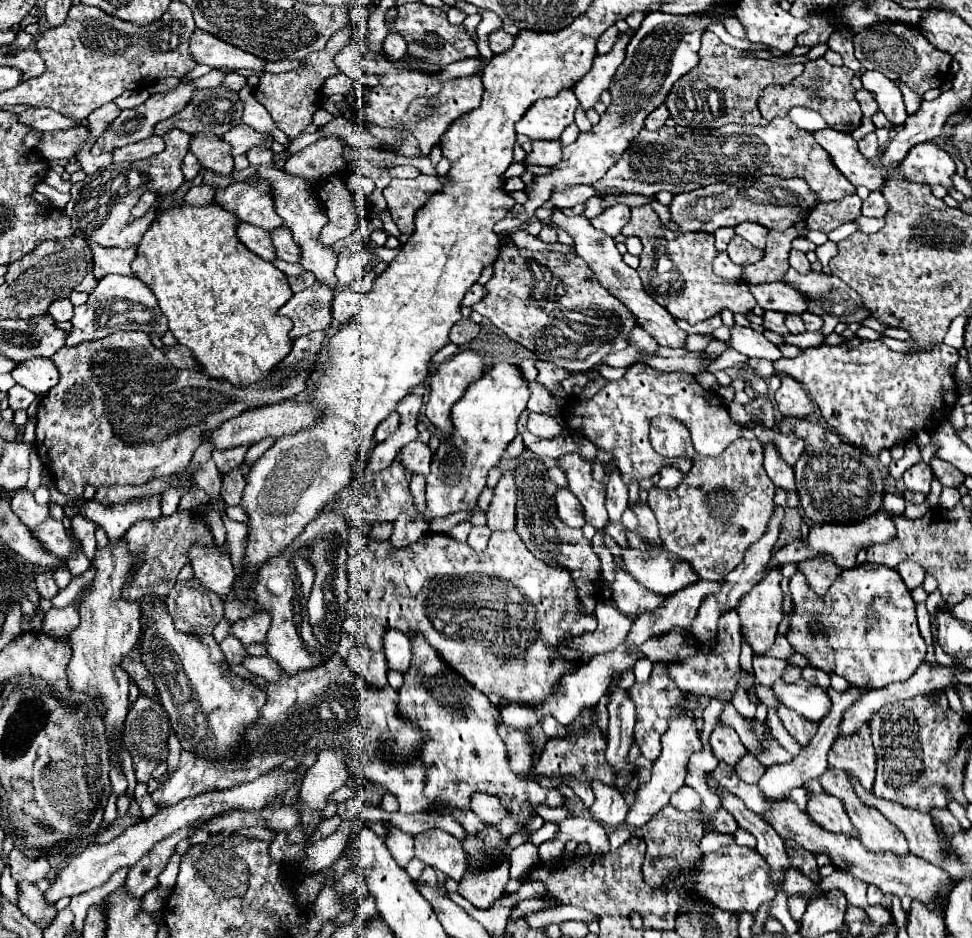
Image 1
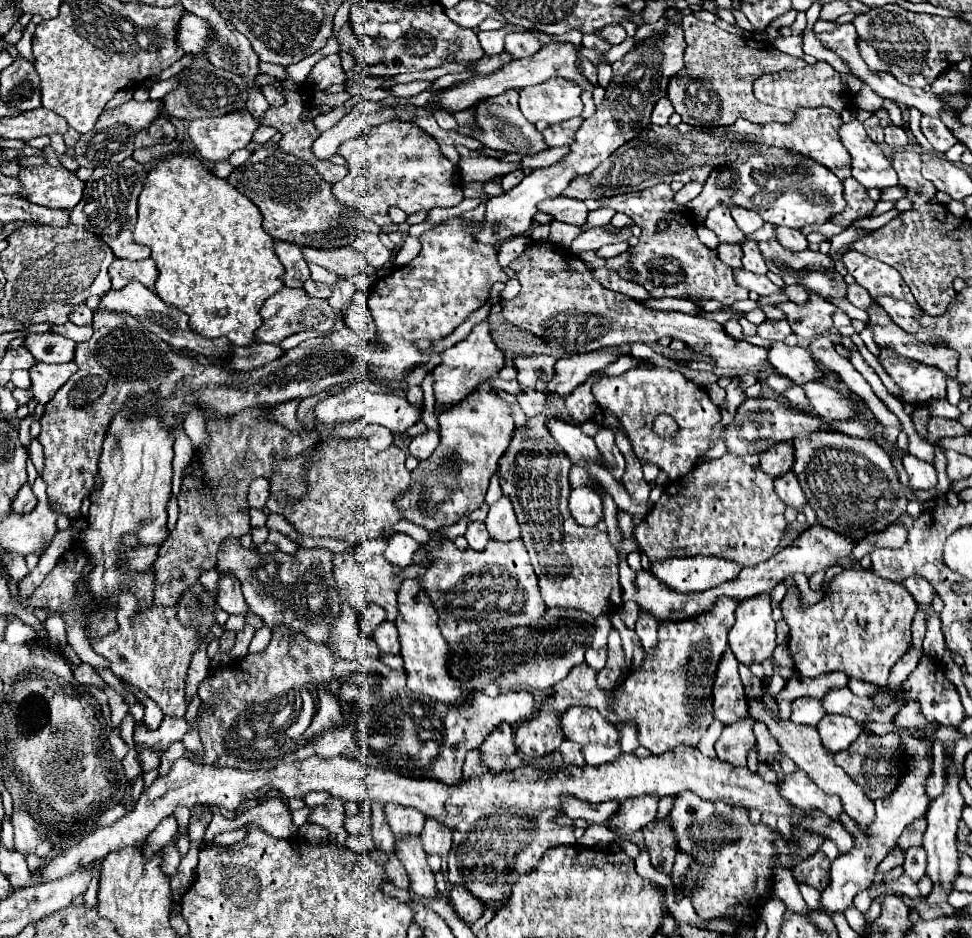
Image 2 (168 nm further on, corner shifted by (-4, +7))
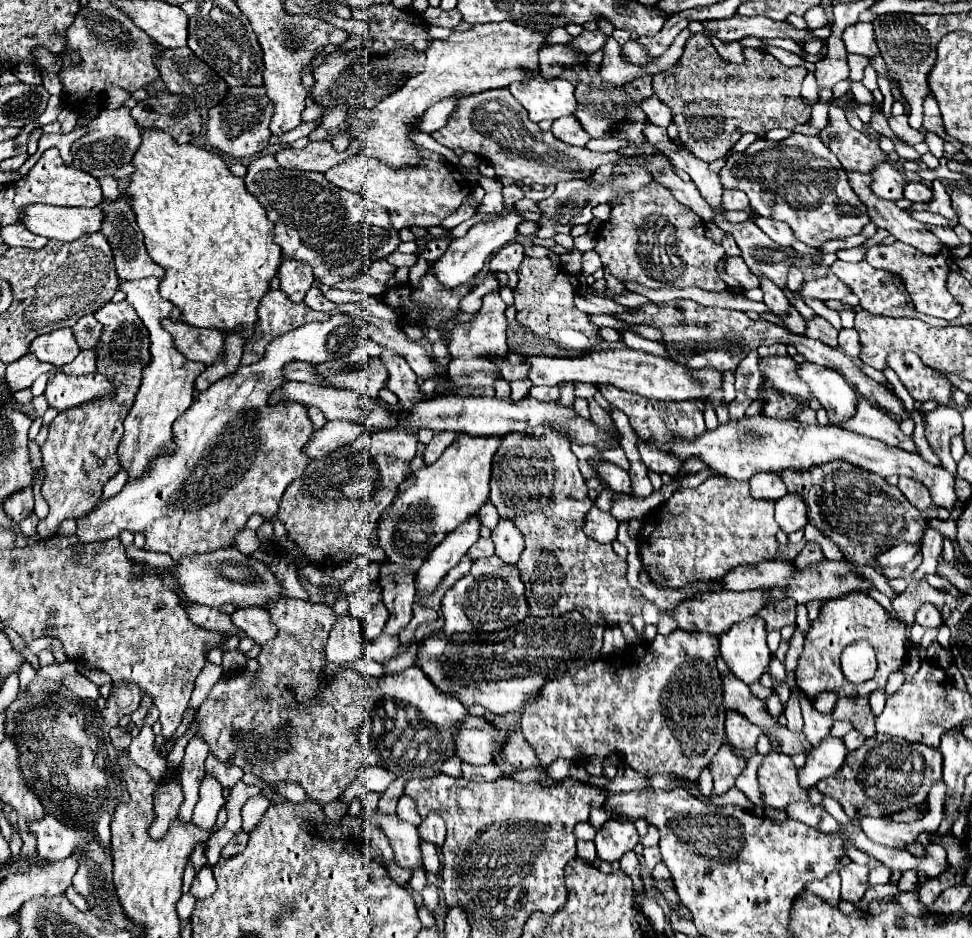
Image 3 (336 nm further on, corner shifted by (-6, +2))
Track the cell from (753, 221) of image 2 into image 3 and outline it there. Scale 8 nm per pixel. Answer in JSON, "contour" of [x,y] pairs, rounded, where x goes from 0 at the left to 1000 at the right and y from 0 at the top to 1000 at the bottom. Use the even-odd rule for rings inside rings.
{"contour":[[[744,204],[744,221],[746,223],[754,223],[754,225],[771,225],[771,231],[769,236],[777,236],[777,227],[773,225],[771,221],[771,214],[769,214],[769,208],[764,204]]]}

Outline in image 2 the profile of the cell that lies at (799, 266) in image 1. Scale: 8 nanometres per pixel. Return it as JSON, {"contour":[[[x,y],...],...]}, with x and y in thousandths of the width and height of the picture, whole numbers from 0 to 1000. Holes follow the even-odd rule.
{"contour":[[[797,241],[797,249],[803,262],[812,264],[812,267],[828,267],[830,264],[830,256],[828,252],[818,245],[818,243],[808,243],[808,241]]]}

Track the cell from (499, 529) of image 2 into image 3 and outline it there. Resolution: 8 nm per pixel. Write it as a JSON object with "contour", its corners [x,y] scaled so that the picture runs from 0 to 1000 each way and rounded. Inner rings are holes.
{"contour":[[[513,553],[511,562],[505,568],[509,579],[509,592],[520,600],[532,600],[538,587],[538,568],[526,553]]]}

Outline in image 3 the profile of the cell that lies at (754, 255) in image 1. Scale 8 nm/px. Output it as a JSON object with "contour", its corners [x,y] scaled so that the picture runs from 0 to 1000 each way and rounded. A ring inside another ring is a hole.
{"contour":[[[783,295],[783,310],[787,312],[785,323],[787,323],[797,336],[808,336],[808,334],[810,334],[810,329],[812,329],[814,325],[812,325],[810,317],[806,314],[806,310],[803,310],[795,300]]]}

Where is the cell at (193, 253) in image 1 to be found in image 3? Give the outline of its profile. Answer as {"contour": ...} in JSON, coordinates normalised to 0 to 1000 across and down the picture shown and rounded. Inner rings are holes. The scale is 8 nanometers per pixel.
{"contour":[[[149,138],[145,142],[145,146],[147,146],[147,152],[145,152],[145,157],[141,159],[141,163],[137,167],[139,184],[135,187],[135,195],[131,199],[131,206],[137,210],[137,225],[139,225],[139,231],[141,231],[141,240],[149,251],[151,270],[170,287],[170,295],[166,297],[166,306],[164,306],[166,317],[176,321],[180,327],[184,327],[186,329],[186,340],[190,344],[194,344],[194,346],[225,351],[225,353],[231,353],[231,355],[242,355],[242,357],[246,357],[250,361],[258,361],[258,357],[262,353],[262,344],[264,344],[266,321],[279,310],[277,302],[279,302],[279,297],[285,295],[287,283],[291,278],[291,270],[289,270],[287,261],[281,259],[281,238],[275,233],[273,223],[266,216],[262,216],[258,206],[254,206],[254,201],[250,197],[250,191],[240,189],[240,184],[236,182],[236,178],[231,176],[231,172],[223,163],[211,161],[211,159],[201,157],[201,155],[184,155],[172,142],[168,142],[164,138]]]}

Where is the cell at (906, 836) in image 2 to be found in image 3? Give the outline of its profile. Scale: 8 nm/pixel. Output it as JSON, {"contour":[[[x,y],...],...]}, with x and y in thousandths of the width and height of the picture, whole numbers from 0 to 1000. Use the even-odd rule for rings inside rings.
{"contour":[[[886,873],[888,888],[906,901],[919,905],[933,905],[943,894],[943,886],[939,886],[939,877],[913,877],[910,873]]]}

